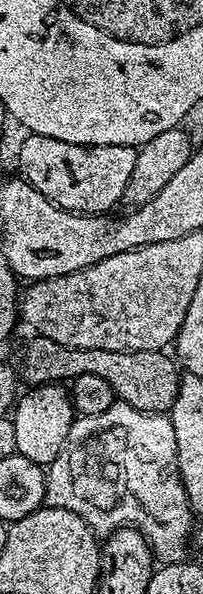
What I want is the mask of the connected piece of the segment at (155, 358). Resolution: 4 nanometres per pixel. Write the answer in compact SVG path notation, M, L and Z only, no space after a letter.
M34 335L22 353L20 377L21 380L23 377L27 381L25 383L27 386L33 387L66 383L80 375L97 375L99 379L108 379L108 383L112 383L112 391L117 400L136 407L136 411L169 414L178 394L180 369L175 358L165 357L166 355L165 352L156 349L152 351L73 349L47 337Z

